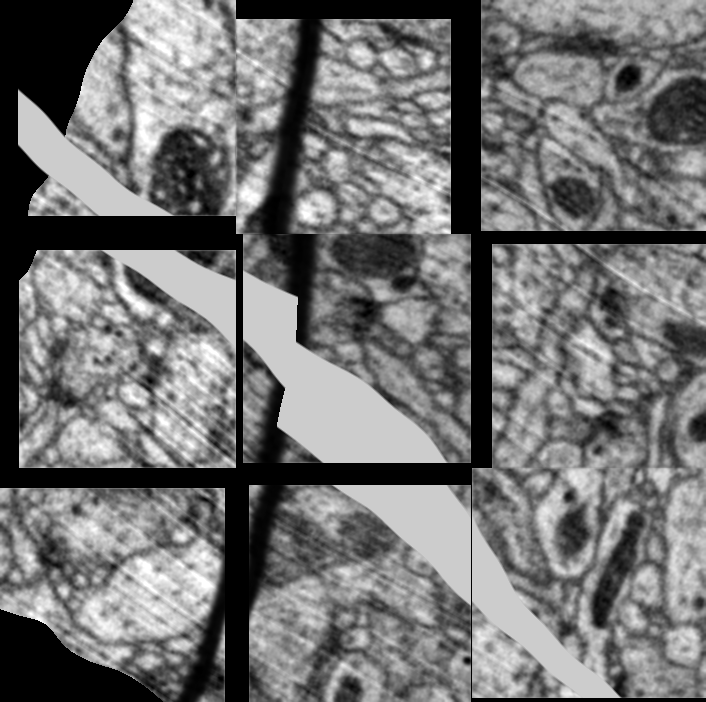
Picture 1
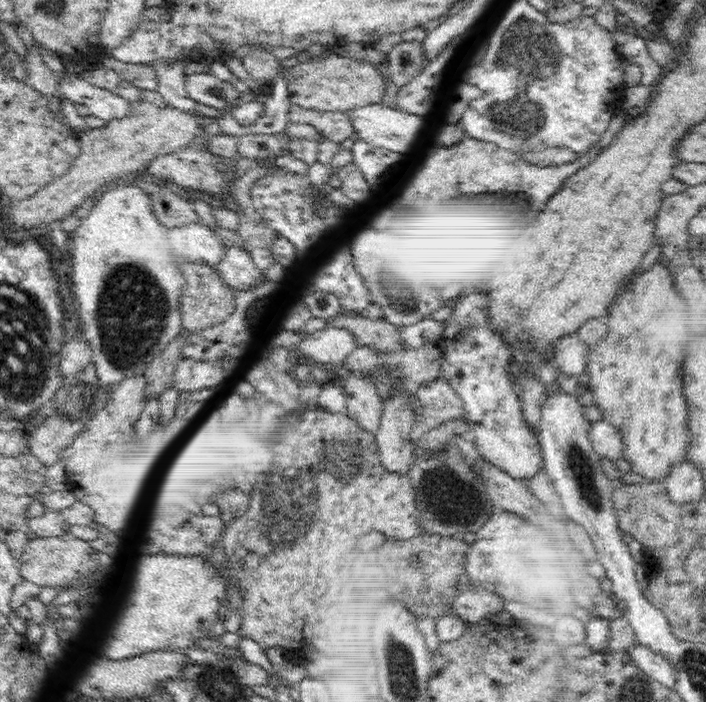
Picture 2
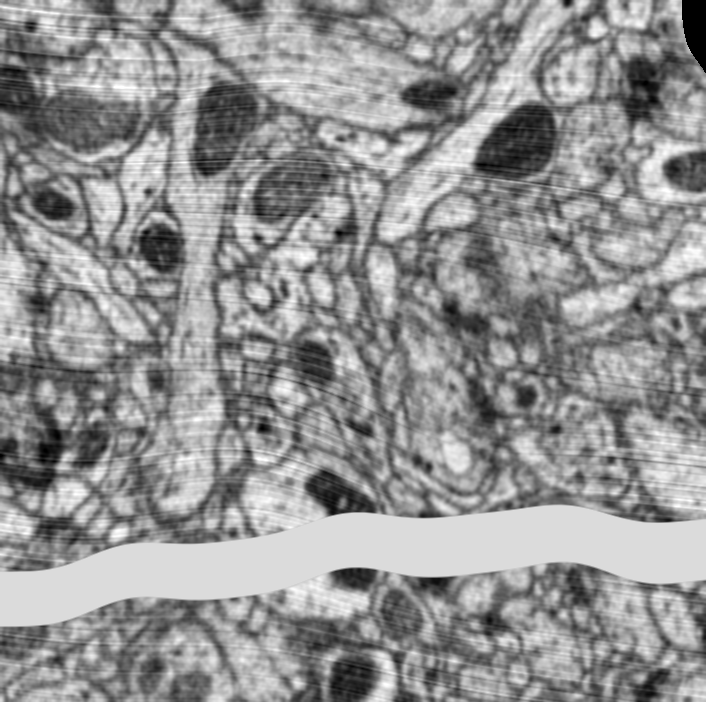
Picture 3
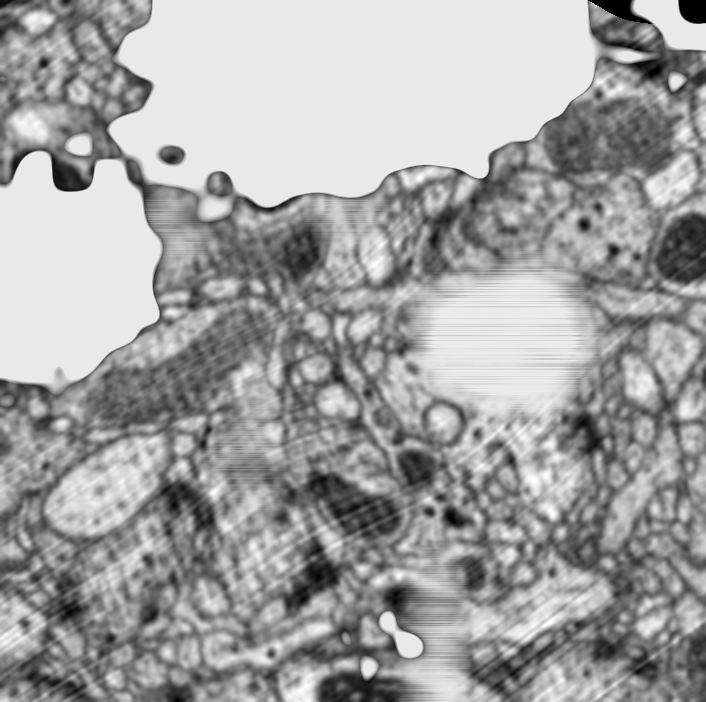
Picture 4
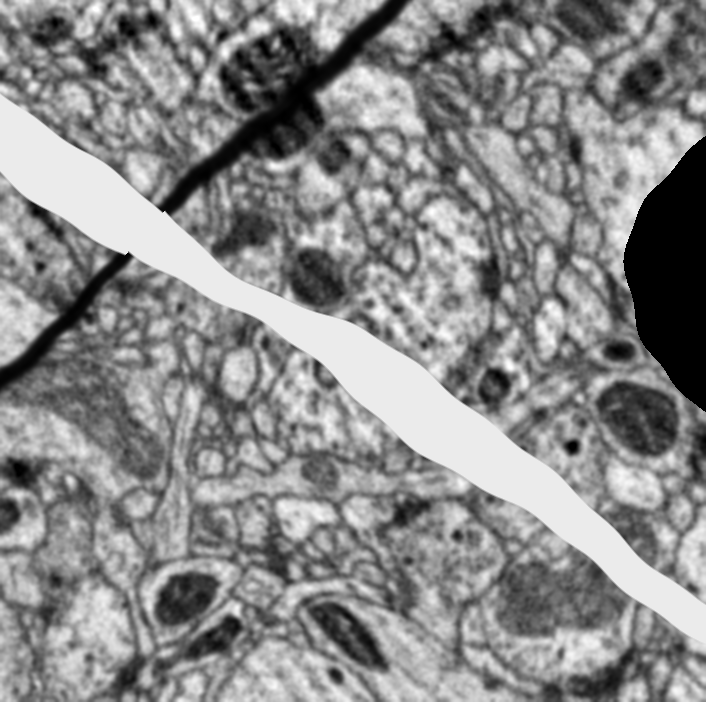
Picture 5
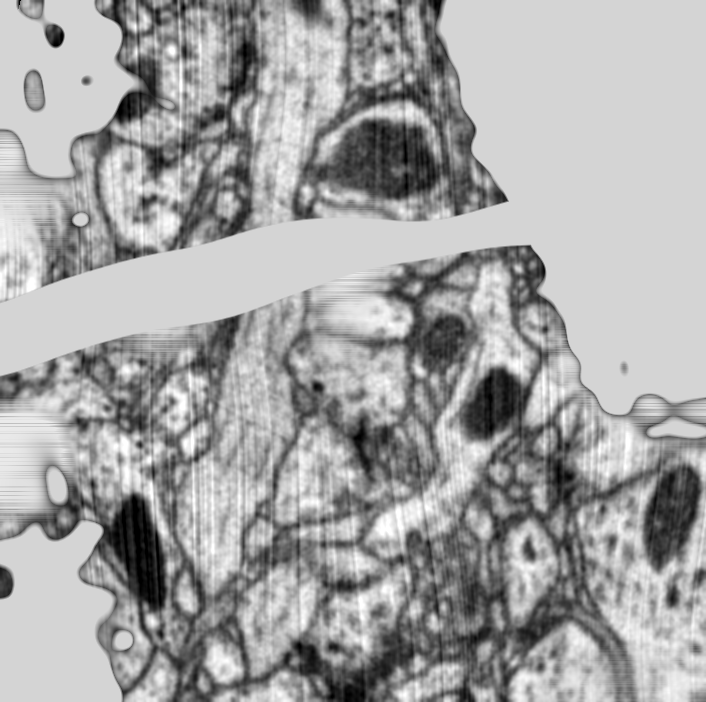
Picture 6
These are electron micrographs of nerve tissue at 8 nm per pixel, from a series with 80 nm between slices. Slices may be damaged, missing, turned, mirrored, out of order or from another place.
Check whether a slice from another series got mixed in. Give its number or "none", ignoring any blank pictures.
6

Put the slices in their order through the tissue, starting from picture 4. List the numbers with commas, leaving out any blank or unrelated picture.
4, 5, 1, 2, 3

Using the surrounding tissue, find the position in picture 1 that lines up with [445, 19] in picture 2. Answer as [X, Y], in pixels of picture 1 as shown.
[684, 57]

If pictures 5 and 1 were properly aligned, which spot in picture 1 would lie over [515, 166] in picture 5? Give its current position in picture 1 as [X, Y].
[375, 79]

